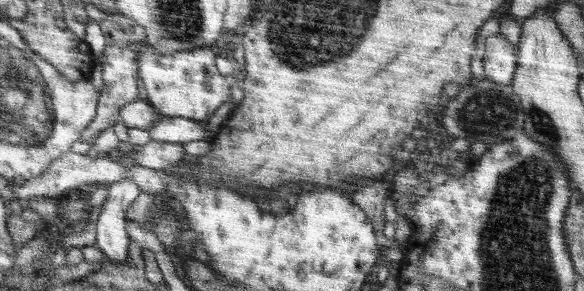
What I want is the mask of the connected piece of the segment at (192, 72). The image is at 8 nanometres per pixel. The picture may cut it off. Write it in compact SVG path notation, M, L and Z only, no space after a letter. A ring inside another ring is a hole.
M210 49L178 51L162 55L156 51L143 50L138 53L137 73L148 93L147 102L160 115L184 117L196 121L208 121L216 109L230 99L230 89L224 77L216 71L214 53Z

